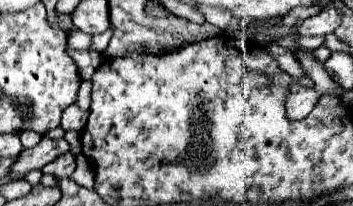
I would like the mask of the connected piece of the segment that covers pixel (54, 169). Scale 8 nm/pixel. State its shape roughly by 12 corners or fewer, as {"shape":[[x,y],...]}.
{"shape":[[70,152],[58,156],[44,174],[58,178],[76,170],[76,158]]}

